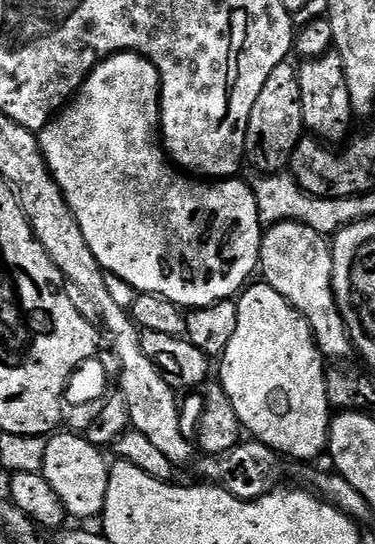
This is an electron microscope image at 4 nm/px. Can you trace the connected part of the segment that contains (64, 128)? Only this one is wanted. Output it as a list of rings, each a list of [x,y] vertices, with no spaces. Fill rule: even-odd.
[[[132,51],[109,55],[107,59],[103,59],[101,63],[92,68],[85,81],[82,82],[82,86],[74,92],[62,110],[47,123],[46,128],[37,132],[38,144],[43,158],[46,159],[46,168],[58,183],[58,188],[62,190],[80,225],[80,233],[84,233],[84,241],[88,241],[88,249],[92,249],[92,253],[102,266],[103,271],[120,277],[129,287],[134,288],[135,292],[143,295],[159,295],[175,303],[179,309],[210,307],[213,303],[222,300],[233,300],[247,286],[246,278],[253,271],[255,274],[259,270],[258,254],[262,248],[264,227],[259,220],[254,189],[249,182],[241,183],[241,178],[238,177],[217,181],[199,181],[197,178],[175,169],[168,162],[167,156],[160,146],[161,85],[156,65],[152,65],[152,61],[148,61],[142,55],[135,55]]]

